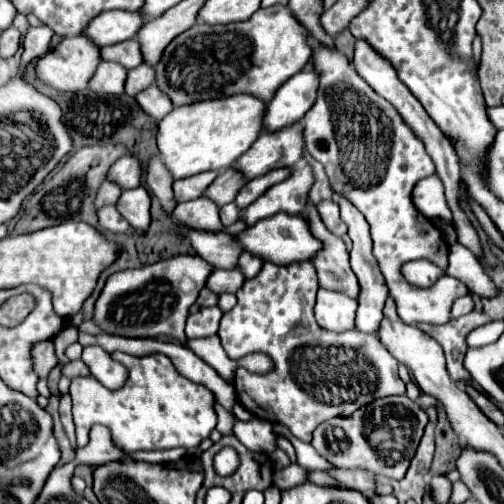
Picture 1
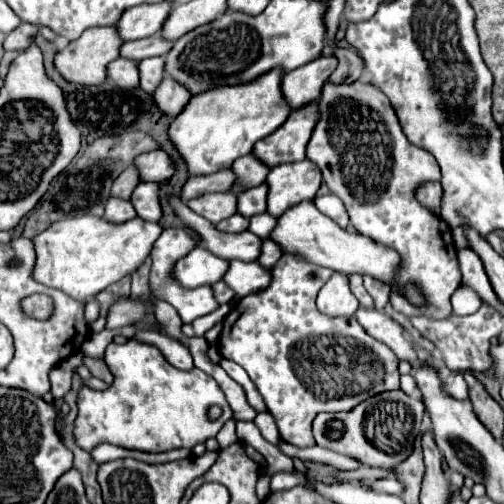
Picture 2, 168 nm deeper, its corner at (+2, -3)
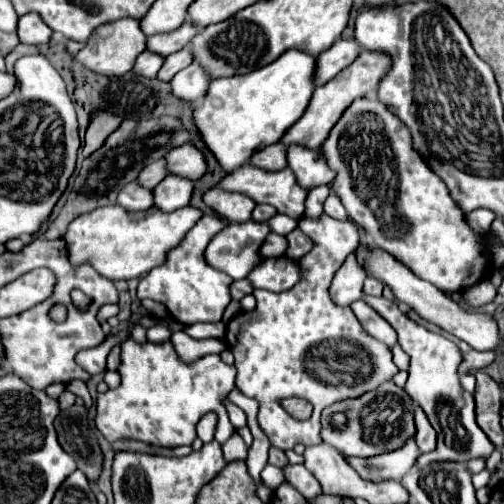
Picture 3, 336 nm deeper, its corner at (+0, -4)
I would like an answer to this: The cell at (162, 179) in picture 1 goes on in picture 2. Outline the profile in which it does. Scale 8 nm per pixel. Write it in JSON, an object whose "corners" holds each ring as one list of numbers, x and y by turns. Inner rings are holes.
{"corners":[[171,194,169,204,175,212,175,216,183,222,185,228,197,234,201,244,215,256,223,260,241,260,241,262,253,262,257,258,257,250,261,246,261,238,251,232,239,232,239,234,227,234,217,230,213,224,205,222,205,218,193,214,179,196]]}

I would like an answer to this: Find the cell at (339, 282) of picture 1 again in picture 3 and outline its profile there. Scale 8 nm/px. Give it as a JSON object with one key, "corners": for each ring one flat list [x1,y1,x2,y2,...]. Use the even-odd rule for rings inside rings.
{"corners":[[365,297,367,305,371,305,399,335,399,345,409,355,409,379,405,383,405,391,413,401,419,403,419,407,429,417,429,423,437,431,437,447,429,453,423,453,417,463,433,463,443,459,455,459,459,463,465,463,473,457,489,457,493,453,493,443,483,435,479,425,475,423,475,401,473,395,467,393,461,383,457,369,463,361,461,349,447,337,433,333,413,319,409,319,395,301,391,299,377,299,377,297]]}

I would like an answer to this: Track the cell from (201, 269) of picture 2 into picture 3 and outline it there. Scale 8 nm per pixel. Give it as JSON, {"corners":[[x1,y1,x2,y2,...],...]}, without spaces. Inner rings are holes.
{"corners":[[229,223,211,239,205,259,211,267,227,273,235,281,245,279,263,261,261,245,269,233,269,223]]}

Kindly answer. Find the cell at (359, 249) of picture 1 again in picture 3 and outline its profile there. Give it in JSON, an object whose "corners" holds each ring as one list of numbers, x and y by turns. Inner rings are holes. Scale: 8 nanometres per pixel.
{"corners":[[367,277,364,281,363,293,365,293,365,295,375,295,375,297,379,297,383,288,384,285,381,281,377,281,377,279,372,277]]}

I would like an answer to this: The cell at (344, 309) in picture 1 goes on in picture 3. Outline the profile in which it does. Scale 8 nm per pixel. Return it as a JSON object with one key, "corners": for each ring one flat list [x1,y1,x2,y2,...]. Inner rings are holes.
{"corners":[[349,253,333,277,333,283,329,289,331,297,339,305,351,305,355,299,363,297,361,289,363,289,365,279,367,279,365,267,357,261,355,253]]}

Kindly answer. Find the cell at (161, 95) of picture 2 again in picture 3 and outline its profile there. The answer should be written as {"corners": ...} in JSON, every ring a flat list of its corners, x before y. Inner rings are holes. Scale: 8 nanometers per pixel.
{"corners":[[191,63,191,67,179,71,179,75,173,77,171,87,179,99,197,101,207,95,209,83,211,83,211,77,197,63]]}

